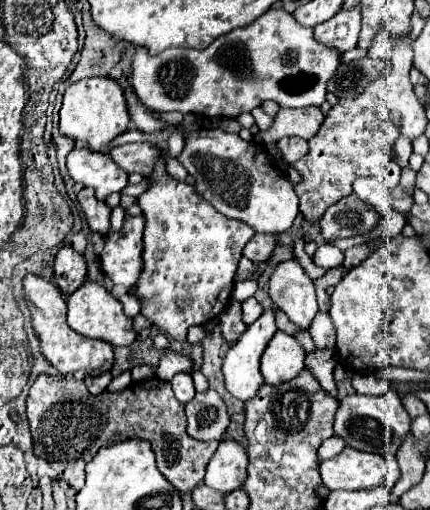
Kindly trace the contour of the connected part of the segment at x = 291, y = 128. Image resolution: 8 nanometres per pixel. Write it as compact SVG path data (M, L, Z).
M309 106L305 110L289 110L289 108L281 108L279 114L275 116L275 122L269 130L259 132L253 142L261 144L261 146L271 146L273 142L287 138L287 136L299 136L299 138L313 138L321 124L323 124L323 112L315 106Z

